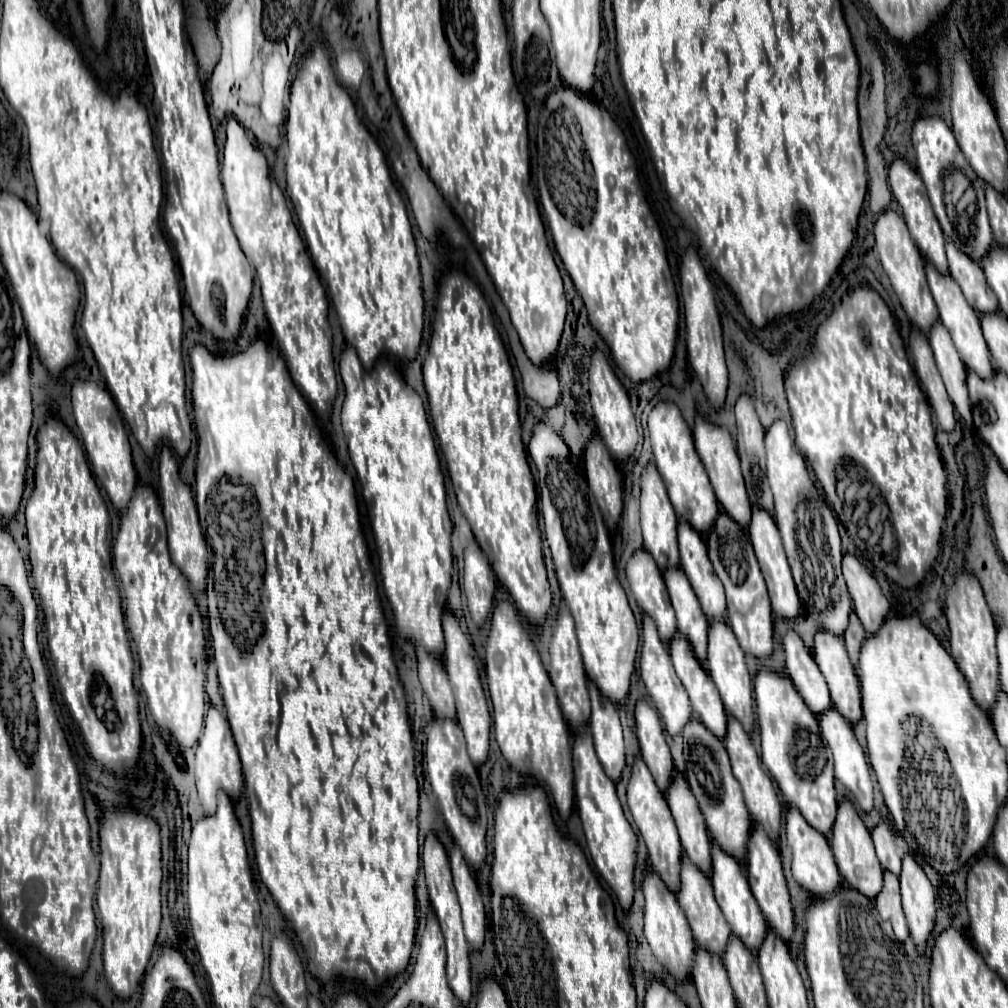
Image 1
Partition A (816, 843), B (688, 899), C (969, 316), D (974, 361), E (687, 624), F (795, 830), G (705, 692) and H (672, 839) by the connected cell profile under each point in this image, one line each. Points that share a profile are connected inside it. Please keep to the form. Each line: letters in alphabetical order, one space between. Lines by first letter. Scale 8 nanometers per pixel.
A F
B
C D
E
G
H

